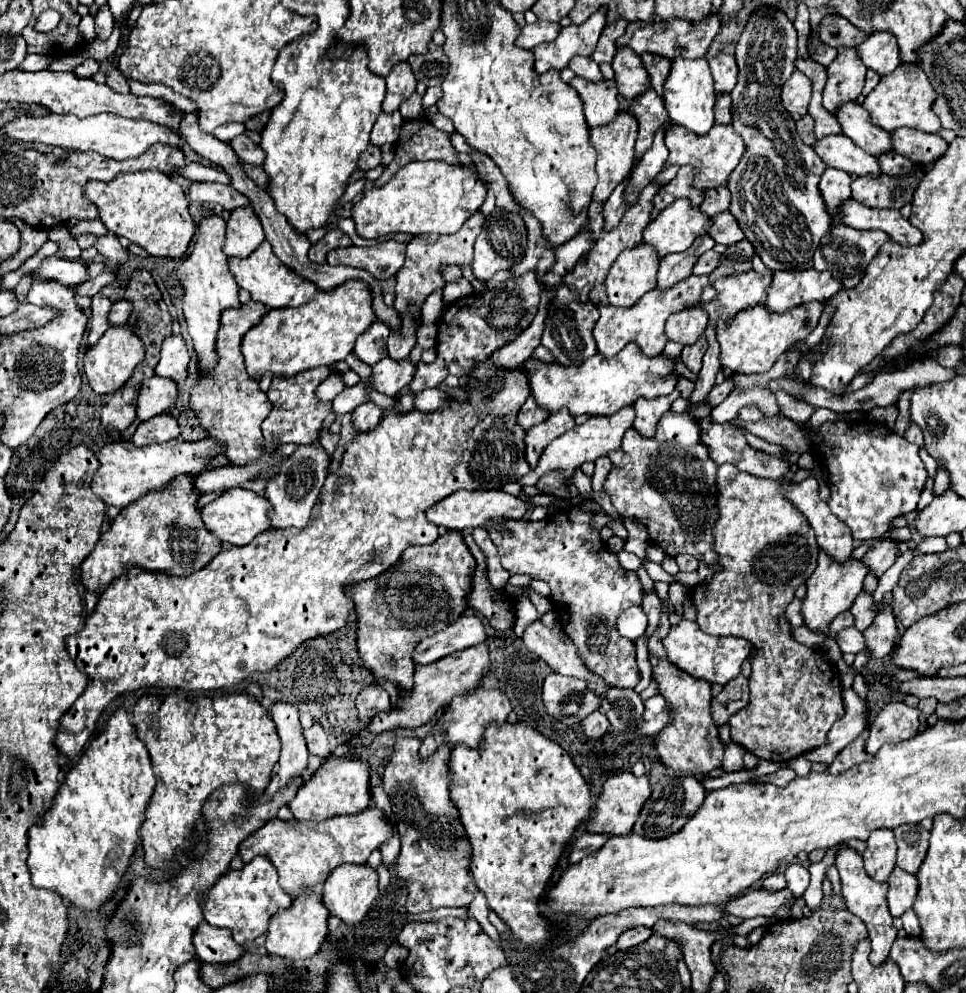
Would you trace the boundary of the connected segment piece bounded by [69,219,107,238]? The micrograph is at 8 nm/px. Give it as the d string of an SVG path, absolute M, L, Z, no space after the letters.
M99 219L81 220L77 226L73 226L73 228L69 230L73 238L76 238L76 229L89 229L89 232L95 236L103 236L103 234L107 234L107 228L99 222Z

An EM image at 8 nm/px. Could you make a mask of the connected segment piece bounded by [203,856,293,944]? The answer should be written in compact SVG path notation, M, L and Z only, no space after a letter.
M257 856L241 870L229 870L215 882L215 886L207 894L203 914L211 926L229 928L233 932L235 942L245 944L247 940L265 934L269 918L281 908L289 908L291 904L293 898L279 886L277 872L271 860L267 860L265 856Z

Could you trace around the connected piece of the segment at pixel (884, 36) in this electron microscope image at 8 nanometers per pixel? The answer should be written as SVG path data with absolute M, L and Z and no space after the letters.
M873 32L863 44L857 46L857 52L863 64L881 76L889 74L901 64L899 48L891 32Z

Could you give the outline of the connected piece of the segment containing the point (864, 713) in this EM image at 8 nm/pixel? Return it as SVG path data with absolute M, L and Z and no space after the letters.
M847 688L843 690L843 702L845 702L845 716L833 724L831 732L827 734L827 744L805 754L805 758L809 758L811 762L831 764L833 758L869 726L867 700L863 700L853 688Z

